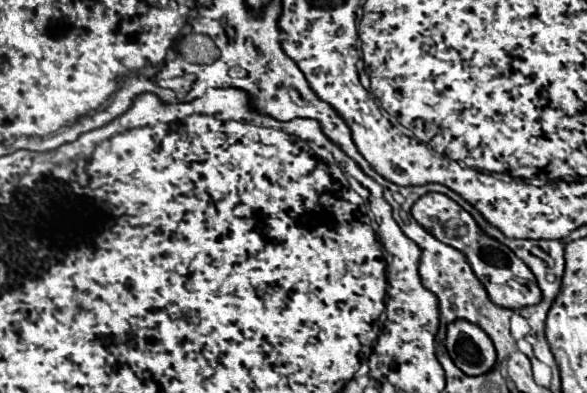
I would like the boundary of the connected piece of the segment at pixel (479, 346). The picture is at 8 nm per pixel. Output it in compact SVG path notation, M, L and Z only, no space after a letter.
M457 320L447 328L447 352L467 376L487 374L495 368L497 352L491 338L475 324Z

